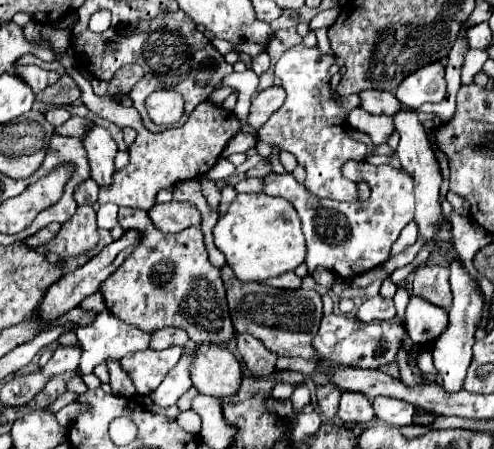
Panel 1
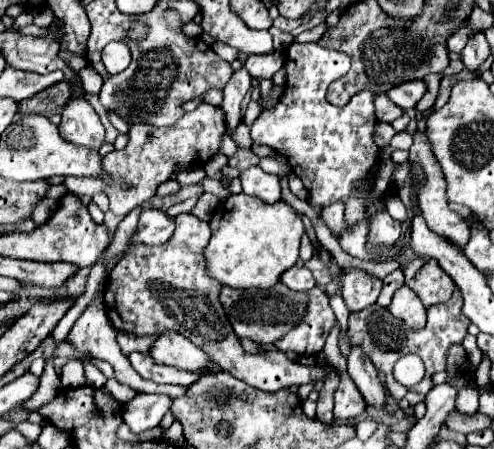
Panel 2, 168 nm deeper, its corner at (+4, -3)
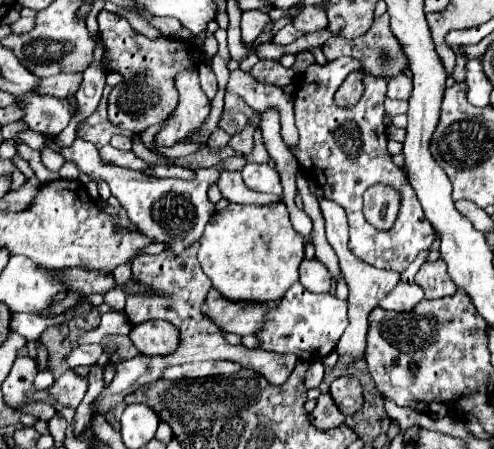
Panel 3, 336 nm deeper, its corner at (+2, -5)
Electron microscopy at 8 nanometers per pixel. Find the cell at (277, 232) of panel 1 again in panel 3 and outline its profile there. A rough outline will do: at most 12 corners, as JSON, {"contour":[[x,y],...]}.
{"contour":[[228,204],[198,262],[232,302],[276,302],[304,238],[284,204]]}

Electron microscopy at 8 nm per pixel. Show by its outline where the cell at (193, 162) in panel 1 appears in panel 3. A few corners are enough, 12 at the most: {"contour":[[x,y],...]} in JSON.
{"contour":[[198,68],[180,70],[180,100],[156,134],[160,146],[176,144],[208,118],[210,100]]}

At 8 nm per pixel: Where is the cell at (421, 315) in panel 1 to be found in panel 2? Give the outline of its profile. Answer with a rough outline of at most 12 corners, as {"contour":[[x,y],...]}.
{"contour":[[408,286],[396,290],[394,318],[412,330],[426,326],[426,308]]}

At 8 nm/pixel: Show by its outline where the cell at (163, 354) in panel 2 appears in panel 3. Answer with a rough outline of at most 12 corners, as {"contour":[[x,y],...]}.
{"contour":[[166,320],[132,328],[132,344],[146,356],[178,346],[178,328]]}

